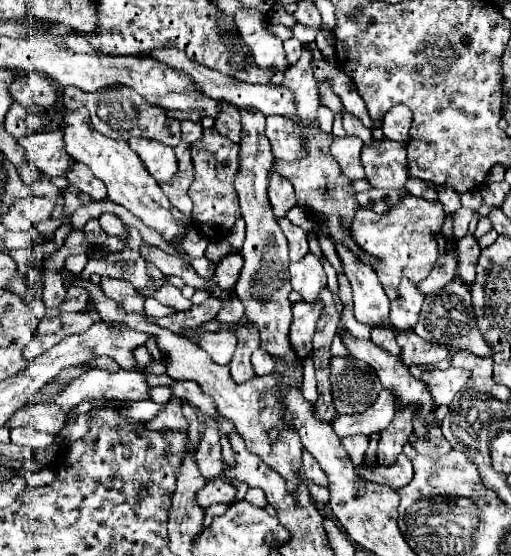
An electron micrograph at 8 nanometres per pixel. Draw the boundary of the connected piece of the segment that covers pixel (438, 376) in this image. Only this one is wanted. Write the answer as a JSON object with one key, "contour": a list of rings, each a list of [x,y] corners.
{"contour":[[[457,367],[423,373],[423,381],[437,405],[451,405],[453,397],[463,389],[467,379],[469,379],[469,373]]]}

